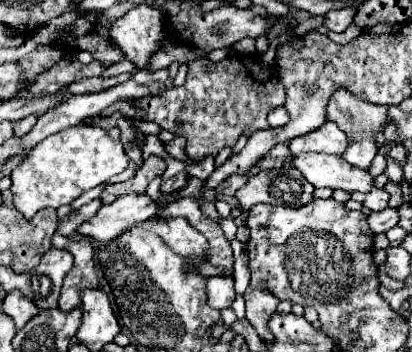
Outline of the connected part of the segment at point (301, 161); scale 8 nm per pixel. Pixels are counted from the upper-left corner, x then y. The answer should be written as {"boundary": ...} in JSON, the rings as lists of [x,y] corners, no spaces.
{"boundary":[[[307,152],[291,158],[291,164],[303,172],[303,176],[315,186],[327,188],[341,188],[347,192],[369,192],[373,188],[373,178],[367,170],[355,168],[339,156],[321,154],[321,152]]]}

